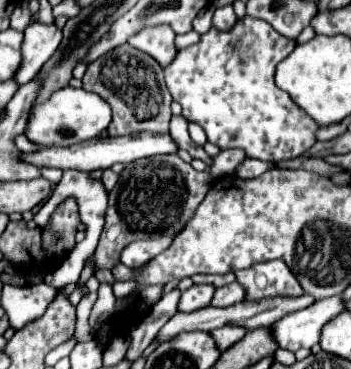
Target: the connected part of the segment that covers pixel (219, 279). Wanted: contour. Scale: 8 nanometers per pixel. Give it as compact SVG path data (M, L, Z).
M225 273L225 275L193 275L191 279L193 279L193 283L211 283L215 287L221 287L221 285L227 285L227 283L235 281L235 275L233 273Z

